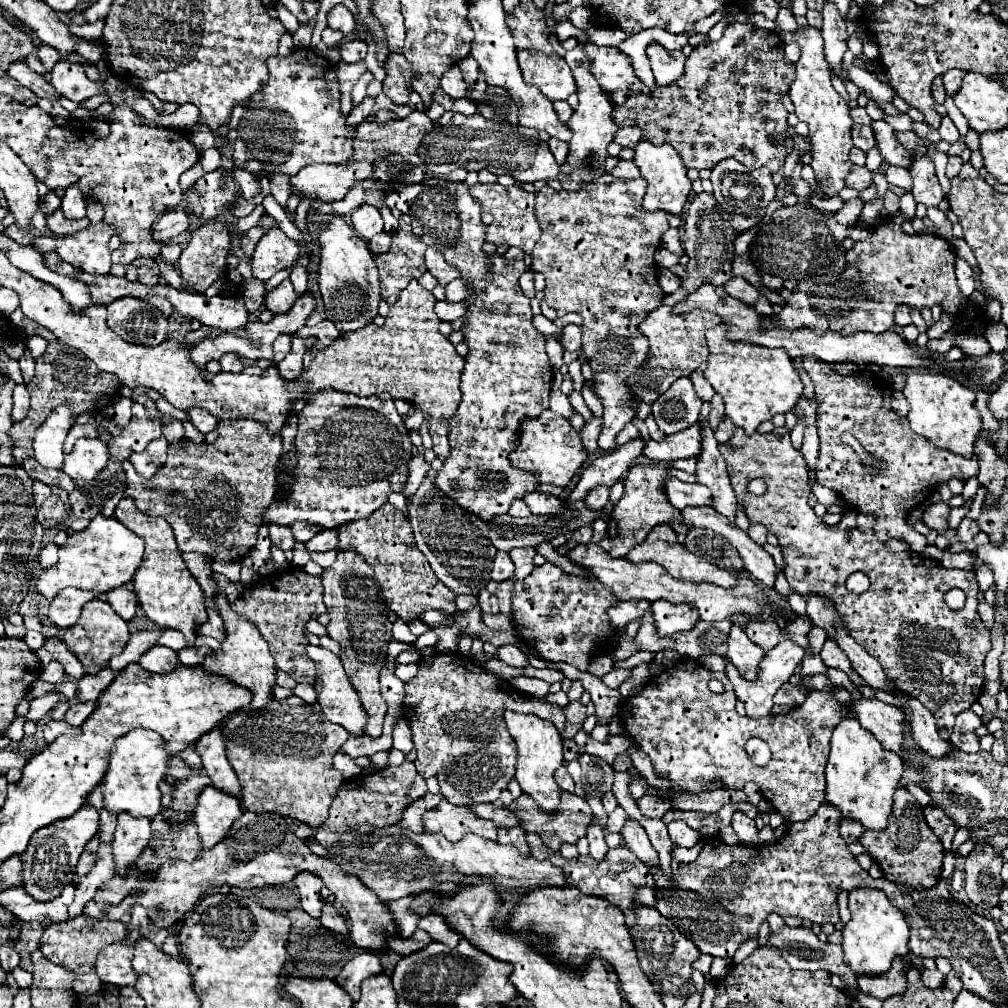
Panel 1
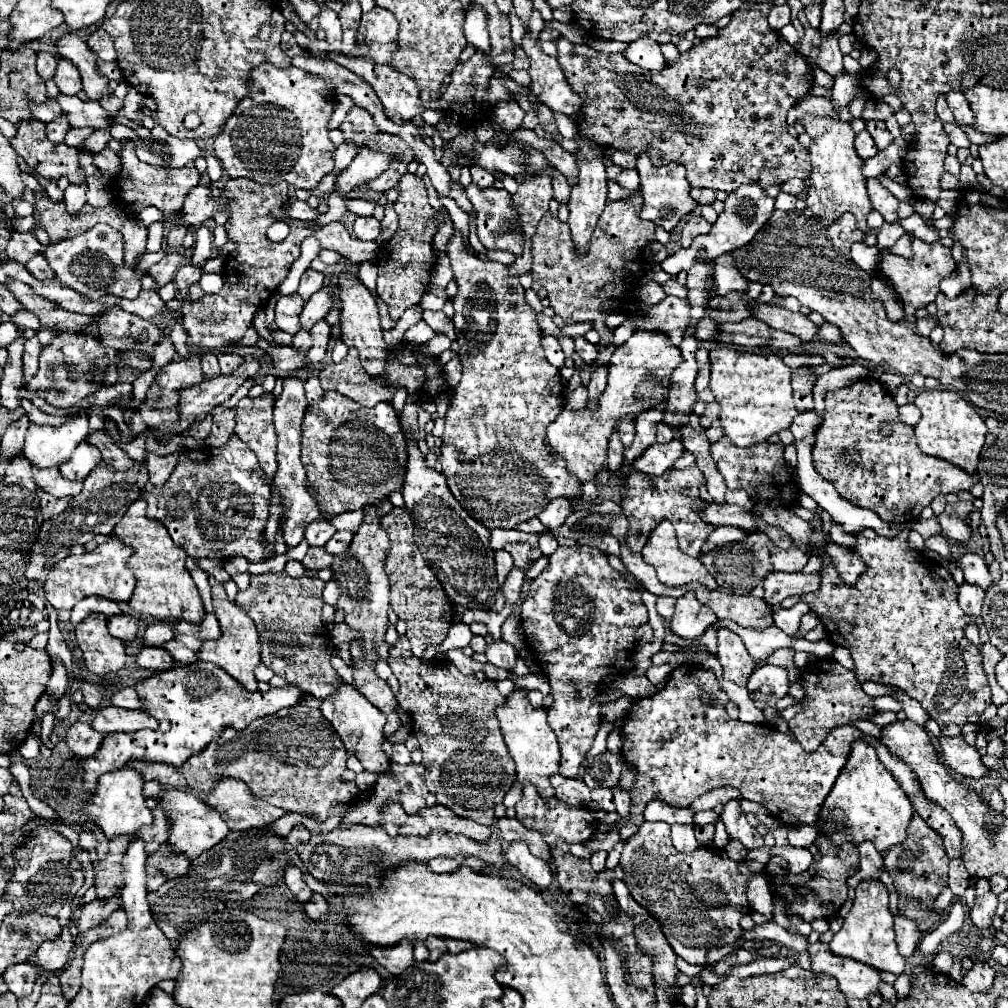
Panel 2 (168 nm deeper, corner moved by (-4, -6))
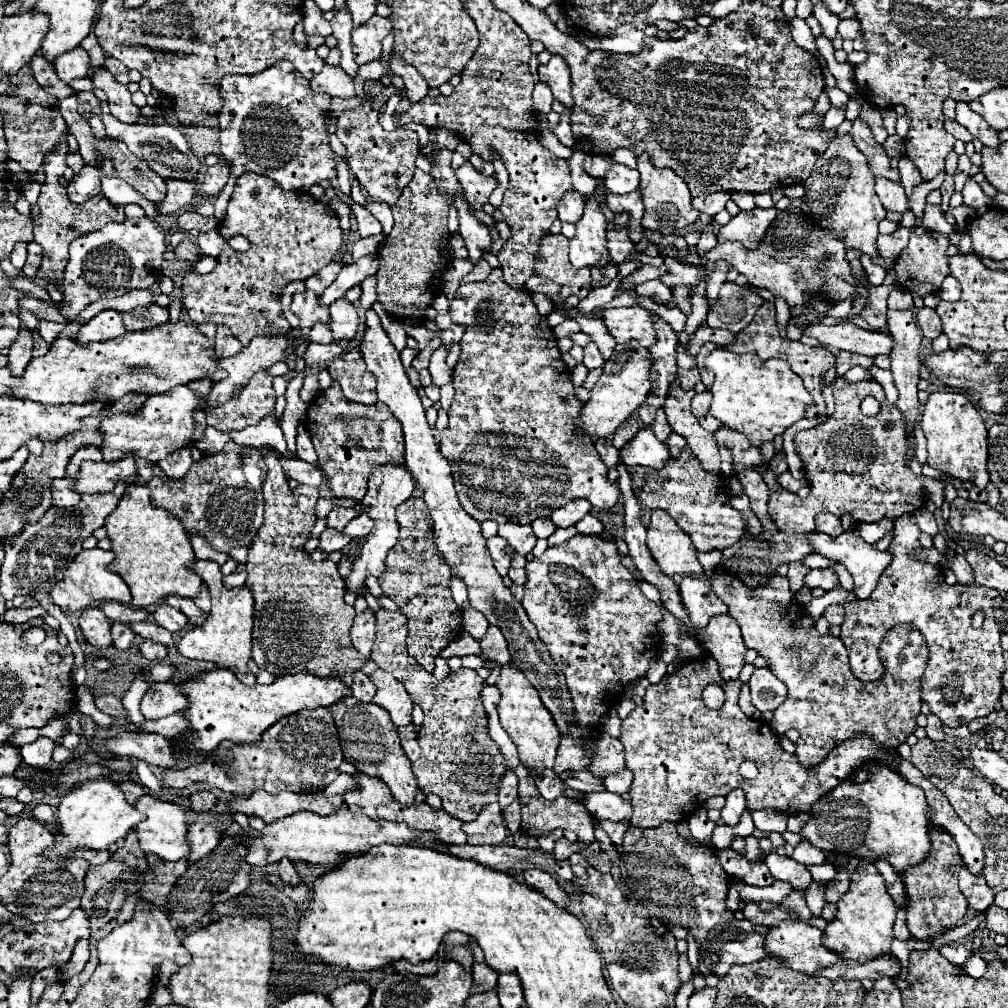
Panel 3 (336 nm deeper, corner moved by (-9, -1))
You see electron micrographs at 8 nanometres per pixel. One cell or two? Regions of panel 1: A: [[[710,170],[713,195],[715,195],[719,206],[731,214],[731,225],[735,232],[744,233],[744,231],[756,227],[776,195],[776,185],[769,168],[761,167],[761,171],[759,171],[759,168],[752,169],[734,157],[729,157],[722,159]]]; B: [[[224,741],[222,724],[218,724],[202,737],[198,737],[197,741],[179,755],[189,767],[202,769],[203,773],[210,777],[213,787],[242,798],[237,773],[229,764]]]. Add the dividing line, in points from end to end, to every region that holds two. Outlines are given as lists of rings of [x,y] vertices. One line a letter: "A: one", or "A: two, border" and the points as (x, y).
A: one
B: two, border (190, 745), (200, 757), (202, 768)

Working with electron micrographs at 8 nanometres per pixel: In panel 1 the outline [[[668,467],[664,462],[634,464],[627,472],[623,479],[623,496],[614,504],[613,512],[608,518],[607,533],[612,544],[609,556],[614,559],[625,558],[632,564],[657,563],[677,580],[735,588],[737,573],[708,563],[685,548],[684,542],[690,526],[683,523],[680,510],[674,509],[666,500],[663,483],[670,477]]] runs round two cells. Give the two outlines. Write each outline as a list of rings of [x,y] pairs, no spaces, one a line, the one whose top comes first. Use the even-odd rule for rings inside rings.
[[[664,462],[651,464],[634,464],[623,479],[624,492],[619,502],[614,504],[613,512],[608,518],[608,537],[611,539],[609,556],[614,559],[624,558],[631,548],[645,542],[647,534],[657,525],[670,525],[676,532],[680,543],[684,544],[690,526],[685,525],[679,509],[674,509],[666,500],[663,483],[670,477],[667,473],[669,465]]]
[[[661,524],[653,527],[647,534],[645,542],[634,548],[624,557],[627,562],[638,564],[641,562],[657,563],[667,570],[667,573],[677,580],[690,581],[693,584],[713,584],[724,588],[735,588],[737,585],[737,573],[722,569],[718,565],[704,561],[701,556],[694,555],[680,543],[676,537],[676,532],[670,525]]]

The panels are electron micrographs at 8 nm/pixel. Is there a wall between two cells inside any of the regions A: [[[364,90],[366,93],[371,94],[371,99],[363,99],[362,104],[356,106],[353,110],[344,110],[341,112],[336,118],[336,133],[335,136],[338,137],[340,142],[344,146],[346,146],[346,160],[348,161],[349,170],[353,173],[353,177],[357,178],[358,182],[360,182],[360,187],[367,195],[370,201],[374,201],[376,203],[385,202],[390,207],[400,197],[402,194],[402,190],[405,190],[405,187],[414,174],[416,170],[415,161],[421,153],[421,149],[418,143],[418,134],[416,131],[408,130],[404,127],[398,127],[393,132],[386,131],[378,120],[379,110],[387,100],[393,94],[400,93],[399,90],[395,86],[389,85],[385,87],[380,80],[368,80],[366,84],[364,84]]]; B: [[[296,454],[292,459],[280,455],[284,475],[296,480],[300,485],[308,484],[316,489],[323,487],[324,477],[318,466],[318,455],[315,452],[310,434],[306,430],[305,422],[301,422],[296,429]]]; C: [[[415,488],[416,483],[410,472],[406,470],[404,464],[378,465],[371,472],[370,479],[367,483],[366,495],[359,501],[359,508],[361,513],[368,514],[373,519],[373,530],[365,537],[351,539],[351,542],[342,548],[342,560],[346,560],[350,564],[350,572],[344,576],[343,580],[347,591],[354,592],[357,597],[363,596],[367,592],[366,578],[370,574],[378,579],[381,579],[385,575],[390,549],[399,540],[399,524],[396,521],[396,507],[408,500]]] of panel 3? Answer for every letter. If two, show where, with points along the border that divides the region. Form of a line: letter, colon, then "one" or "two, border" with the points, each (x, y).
A: one
B: two, border (295, 457), (297, 456), (309, 461), (319, 468)
C: one

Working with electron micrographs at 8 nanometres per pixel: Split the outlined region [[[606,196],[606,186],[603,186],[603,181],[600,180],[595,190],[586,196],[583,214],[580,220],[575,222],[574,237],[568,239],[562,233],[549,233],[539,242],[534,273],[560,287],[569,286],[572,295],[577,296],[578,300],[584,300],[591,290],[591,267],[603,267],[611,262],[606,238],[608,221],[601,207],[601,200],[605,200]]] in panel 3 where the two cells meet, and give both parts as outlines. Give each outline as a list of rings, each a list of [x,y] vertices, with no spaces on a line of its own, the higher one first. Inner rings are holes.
[[[602,180],[586,196],[583,214],[575,222],[574,237],[569,239],[569,260],[574,268],[603,267],[611,262],[606,238],[608,221],[601,207],[606,196]]]
[[[546,234],[539,242],[534,273],[560,287],[569,286],[578,300],[584,300],[590,290],[591,267],[574,268],[569,260],[569,239],[564,234]]]

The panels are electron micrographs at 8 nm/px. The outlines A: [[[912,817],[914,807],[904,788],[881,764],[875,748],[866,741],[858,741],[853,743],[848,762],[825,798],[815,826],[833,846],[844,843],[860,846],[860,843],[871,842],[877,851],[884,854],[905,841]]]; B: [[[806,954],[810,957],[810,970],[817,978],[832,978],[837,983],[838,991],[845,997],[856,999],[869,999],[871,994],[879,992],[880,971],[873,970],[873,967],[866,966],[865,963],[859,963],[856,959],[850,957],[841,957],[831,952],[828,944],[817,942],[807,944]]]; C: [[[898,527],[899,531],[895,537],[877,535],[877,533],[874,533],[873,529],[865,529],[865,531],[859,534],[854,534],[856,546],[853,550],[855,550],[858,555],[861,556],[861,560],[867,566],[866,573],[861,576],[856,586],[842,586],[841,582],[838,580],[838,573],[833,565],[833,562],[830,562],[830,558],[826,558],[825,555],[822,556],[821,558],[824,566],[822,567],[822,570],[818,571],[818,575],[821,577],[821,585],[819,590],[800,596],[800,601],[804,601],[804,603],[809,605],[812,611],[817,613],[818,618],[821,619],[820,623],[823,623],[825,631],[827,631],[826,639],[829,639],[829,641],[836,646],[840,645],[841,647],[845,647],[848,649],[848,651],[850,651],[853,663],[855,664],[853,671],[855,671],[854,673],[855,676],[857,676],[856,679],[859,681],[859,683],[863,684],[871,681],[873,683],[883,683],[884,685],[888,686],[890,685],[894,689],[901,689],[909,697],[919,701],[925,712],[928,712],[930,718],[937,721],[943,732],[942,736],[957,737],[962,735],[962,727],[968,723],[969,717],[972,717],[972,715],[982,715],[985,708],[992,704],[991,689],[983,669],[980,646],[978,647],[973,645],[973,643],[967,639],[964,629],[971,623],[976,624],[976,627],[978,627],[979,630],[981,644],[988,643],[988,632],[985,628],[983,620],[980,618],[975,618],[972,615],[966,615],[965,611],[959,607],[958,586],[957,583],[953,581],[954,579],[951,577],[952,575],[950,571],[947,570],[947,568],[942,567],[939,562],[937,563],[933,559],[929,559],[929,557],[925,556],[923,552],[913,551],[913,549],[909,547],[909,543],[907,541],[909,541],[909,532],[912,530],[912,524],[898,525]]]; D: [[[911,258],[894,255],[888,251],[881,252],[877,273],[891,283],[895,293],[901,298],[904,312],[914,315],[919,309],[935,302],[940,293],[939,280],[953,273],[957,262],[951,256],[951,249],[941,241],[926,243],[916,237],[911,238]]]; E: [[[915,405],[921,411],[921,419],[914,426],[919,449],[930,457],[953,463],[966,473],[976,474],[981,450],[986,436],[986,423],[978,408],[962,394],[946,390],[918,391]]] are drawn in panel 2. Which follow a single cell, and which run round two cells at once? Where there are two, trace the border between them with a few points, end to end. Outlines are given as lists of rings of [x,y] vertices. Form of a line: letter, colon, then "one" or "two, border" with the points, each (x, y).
A: one
B: one
C: one
D: one
E: one

